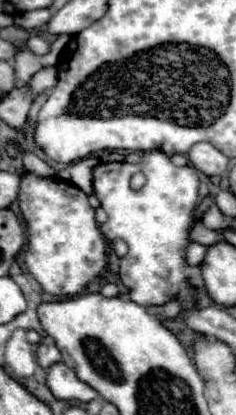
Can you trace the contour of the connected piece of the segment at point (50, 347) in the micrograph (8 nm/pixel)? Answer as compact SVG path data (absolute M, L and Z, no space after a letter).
M42 342L38 346L38 352L36 354L38 354L38 362L40 362L40 366L44 370L50 368L52 364L56 364L60 360L60 350L52 342Z

